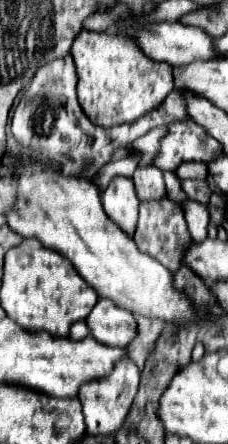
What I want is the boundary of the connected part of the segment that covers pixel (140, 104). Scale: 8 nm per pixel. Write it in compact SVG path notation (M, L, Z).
M82 30L72 44L72 56L78 72L78 100L86 116L98 126L116 126L124 122L132 122L144 112L152 112L152 108L160 106L160 102L174 90L174 76L172 66L148 60L142 56L140 48L132 44L132 40L124 40L120 34L106 34L106 32L92 32Z

